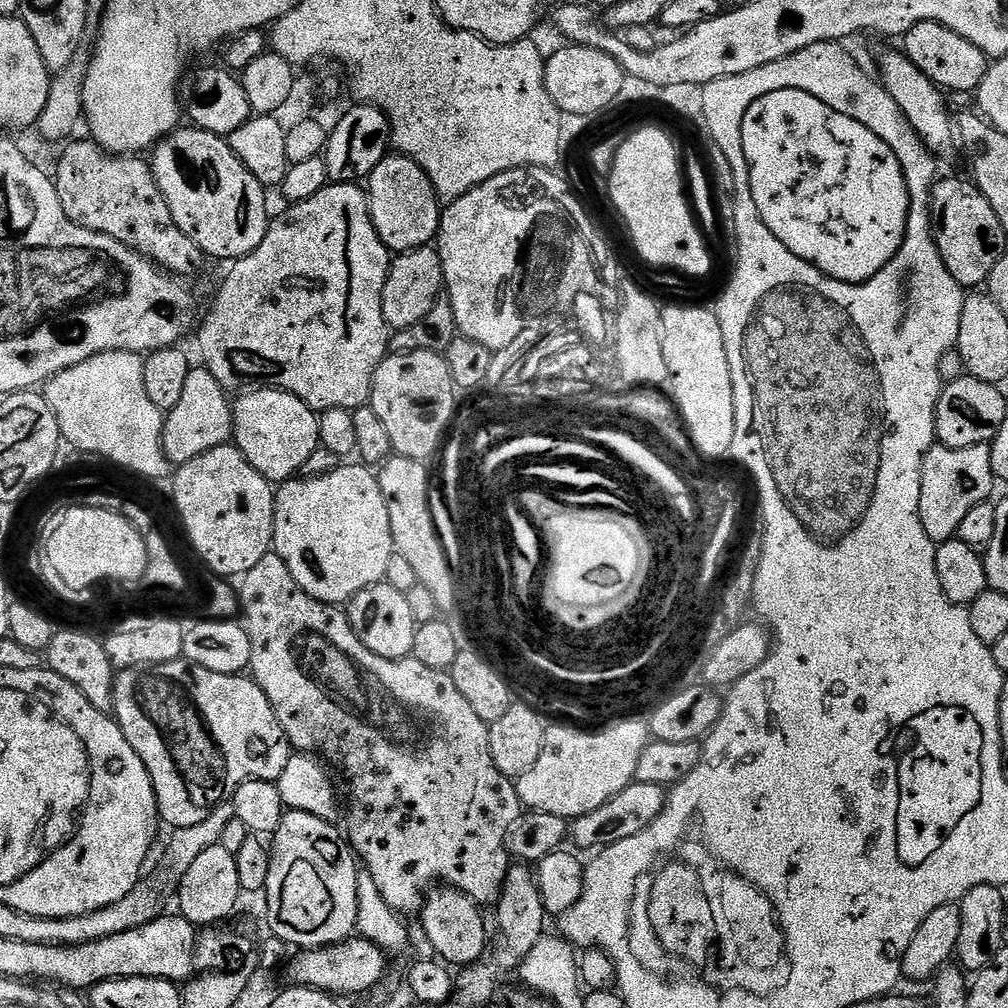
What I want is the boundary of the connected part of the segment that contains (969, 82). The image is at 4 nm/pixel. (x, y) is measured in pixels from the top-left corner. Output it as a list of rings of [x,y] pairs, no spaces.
[[[922,22],[918,26],[914,26],[914,30],[910,30],[902,37],[902,44],[904,44],[902,51],[910,58],[910,62],[914,62],[914,66],[918,66],[918,70],[922,70],[922,74],[926,74],[926,78],[930,78],[941,90],[947,90],[949,93],[951,93],[950,91],[975,93],[990,67],[989,57],[985,56],[982,50],[978,50],[978,46],[974,46],[974,42],[966,42],[966,38],[954,34],[954,30],[946,30],[946,26],[942,26],[938,22]]]

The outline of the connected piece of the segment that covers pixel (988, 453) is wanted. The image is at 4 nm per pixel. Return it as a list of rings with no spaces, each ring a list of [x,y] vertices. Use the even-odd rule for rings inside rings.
[[[939,442],[933,444],[922,462],[922,530],[926,530],[929,538],[937,542],[953,539],[966,513],[988,498],[992,479],[992,449],[989,445],[947,448]]]

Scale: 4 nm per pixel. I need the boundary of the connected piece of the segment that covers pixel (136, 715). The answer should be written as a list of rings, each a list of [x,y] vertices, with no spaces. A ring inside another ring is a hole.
[[[186,659],[171,660],[161,664],[147,664],[146,666],[134,666],[133,668],[121,668],[117,671],[114,690],[112,691],[112,712],[116,725],[126,734],[126,742],[134,746],[134,754],[142,758],[146,770],[150,774],[150,782],[154,786],[156,805],[160,811],[161,821],[169,829],[185,828],[186,826],[198,826],[206,814],[210,814],[217,804],[221,803],[239,784],[247,780],[279,781],[282,770],[286,770],[286,762],[294,755],[294,749],[288,743],[286,734],[266,698],[266,694],[256,681],[244,674],[231,676],[230,674],[214,674],[214,670],[206,670],[206,666],[192,664]]]

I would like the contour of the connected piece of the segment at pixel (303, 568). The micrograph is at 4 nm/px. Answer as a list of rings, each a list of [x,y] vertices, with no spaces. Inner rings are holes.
[[[345,463],[330,474],[285,480],[275,489],[273,549],[294,574],[294,582],[323,604],[347,605],[362,590],[381,583],[394,554],[390,510],[386,510],[377,473],[363,463],[355,463]]]

